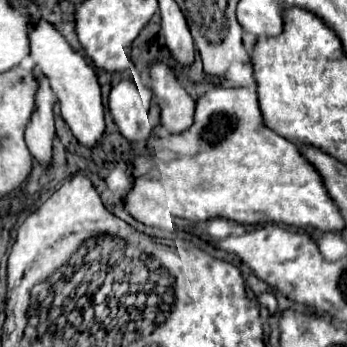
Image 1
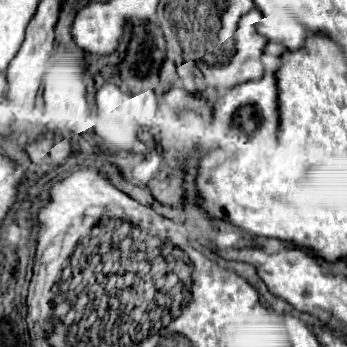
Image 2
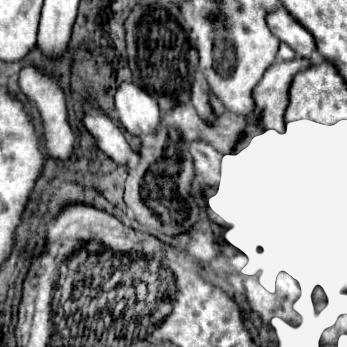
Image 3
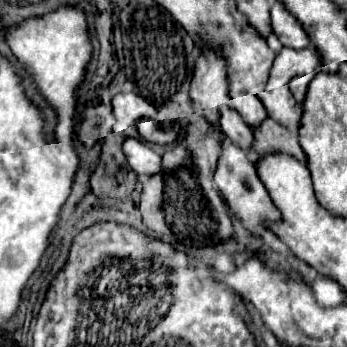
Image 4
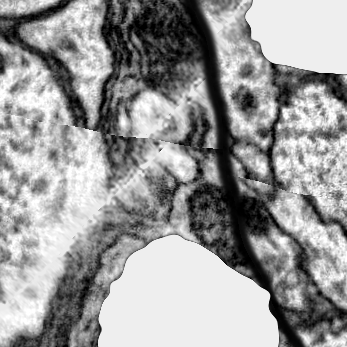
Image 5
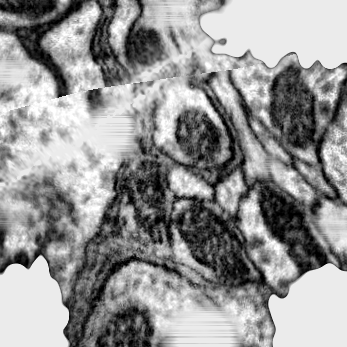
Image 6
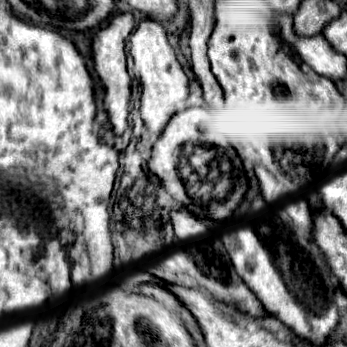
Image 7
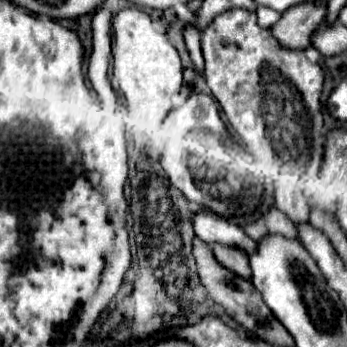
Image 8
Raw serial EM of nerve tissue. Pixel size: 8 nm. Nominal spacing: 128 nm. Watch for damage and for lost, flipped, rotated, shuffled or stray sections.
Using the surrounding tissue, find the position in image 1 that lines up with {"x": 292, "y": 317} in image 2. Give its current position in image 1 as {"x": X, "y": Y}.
{"x": 273, "y": 312}

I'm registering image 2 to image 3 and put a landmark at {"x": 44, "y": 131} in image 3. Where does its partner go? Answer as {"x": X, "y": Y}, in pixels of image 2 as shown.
{"x": 33, "y": 138}

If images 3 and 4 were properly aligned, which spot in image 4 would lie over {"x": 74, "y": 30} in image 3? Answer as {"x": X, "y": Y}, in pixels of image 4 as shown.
{"x": 62, "y": 32}

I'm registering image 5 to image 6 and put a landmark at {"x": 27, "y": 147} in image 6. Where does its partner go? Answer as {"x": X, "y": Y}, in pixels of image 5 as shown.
{"x": 39, "y": 146}

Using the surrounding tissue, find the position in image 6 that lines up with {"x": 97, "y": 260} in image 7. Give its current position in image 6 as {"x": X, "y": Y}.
{"x": 110, "y": 231}

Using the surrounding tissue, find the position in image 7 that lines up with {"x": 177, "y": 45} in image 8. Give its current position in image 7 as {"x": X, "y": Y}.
{"x": 193, "y": 64}

